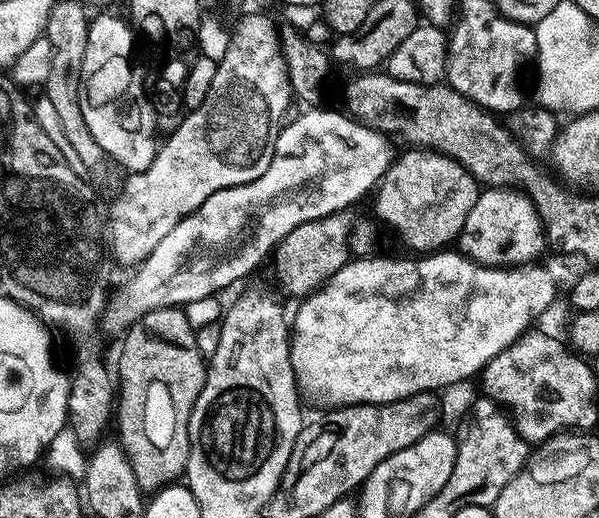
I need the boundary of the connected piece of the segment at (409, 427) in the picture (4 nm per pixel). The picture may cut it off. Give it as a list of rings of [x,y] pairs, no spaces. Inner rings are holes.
[[[421,391],[418,395],[397,399],[393,403],[354,403],[334,410],[330,414],[333,416],[329,419],[329,428],[317,435],[318,451],[306,457],[305,468],[297,475],[302,497],[311,498],[317,491],[317,483],[344,471],[349,471],[346,485],[360,488],[379,461],[399,453],[399,449],[415,445],[415,441],[435,430],[441,419],[441,403],[437,398],[436,394]]]

